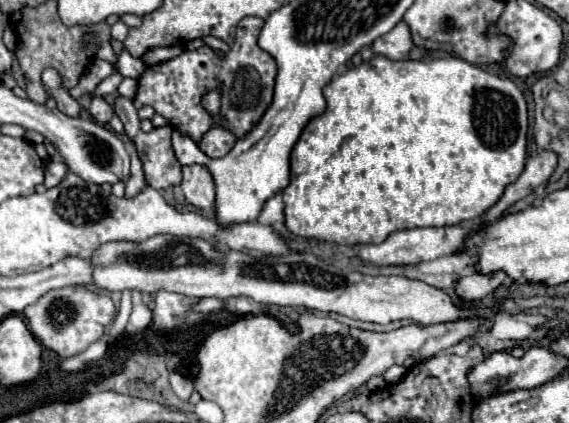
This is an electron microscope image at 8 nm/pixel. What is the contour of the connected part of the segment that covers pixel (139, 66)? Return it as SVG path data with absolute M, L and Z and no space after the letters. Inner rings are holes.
M123 50L119 54L119 60L117 64L113 64L115 70L123 76L123 78L139 78L143 72L145 72L145 62L141 58L133 58L127 50Z

